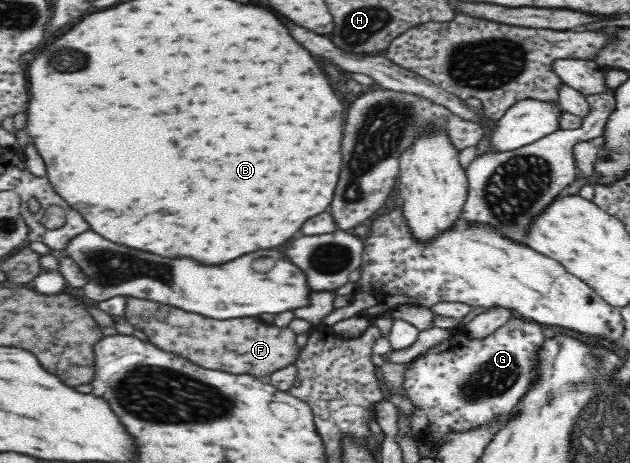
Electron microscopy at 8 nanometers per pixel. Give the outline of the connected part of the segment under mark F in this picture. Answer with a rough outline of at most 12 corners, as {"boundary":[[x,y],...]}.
{"boundary":[[126,296],[154,346],[200,367],[267,380],[297,334],[256,317],[212,321]]}

